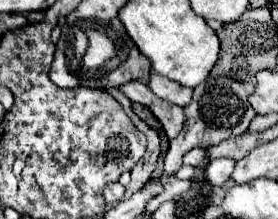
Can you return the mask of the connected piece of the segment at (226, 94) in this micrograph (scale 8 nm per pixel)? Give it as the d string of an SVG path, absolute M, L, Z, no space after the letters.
M218 76L218 78L208 78L206 82L198 84L194 88L194 96L192 102L184 108L186 110L186 124L184 130L180 132L178 138L174 138L170 142L168 154L164 158L164 174L162 176L170 176L176 174L182 166L182 156L192 150L194 146L202 146L208 148L212 144L218 144L230 136L238 136L244 134L252 122L252 118L256 116L256 112L252 110L248 96L252 92L252 84L248 82L238 82L232 80L228 76Z

